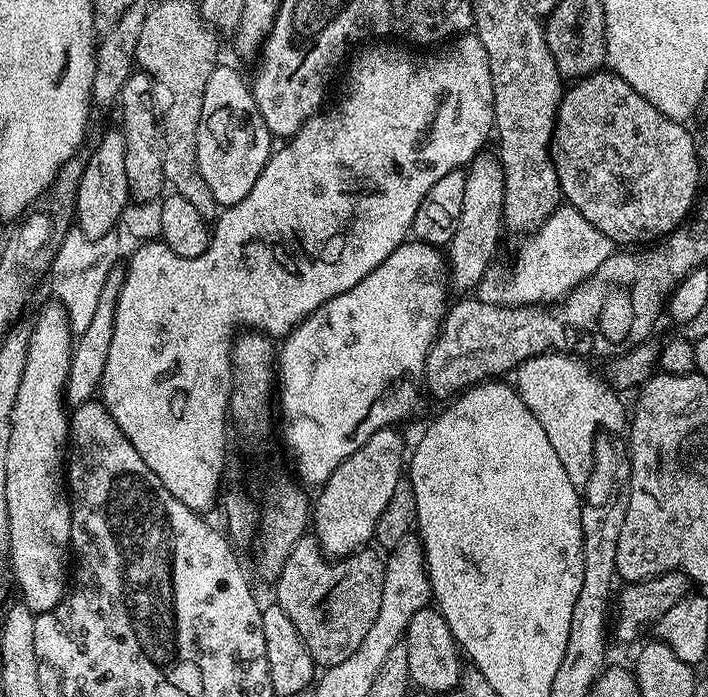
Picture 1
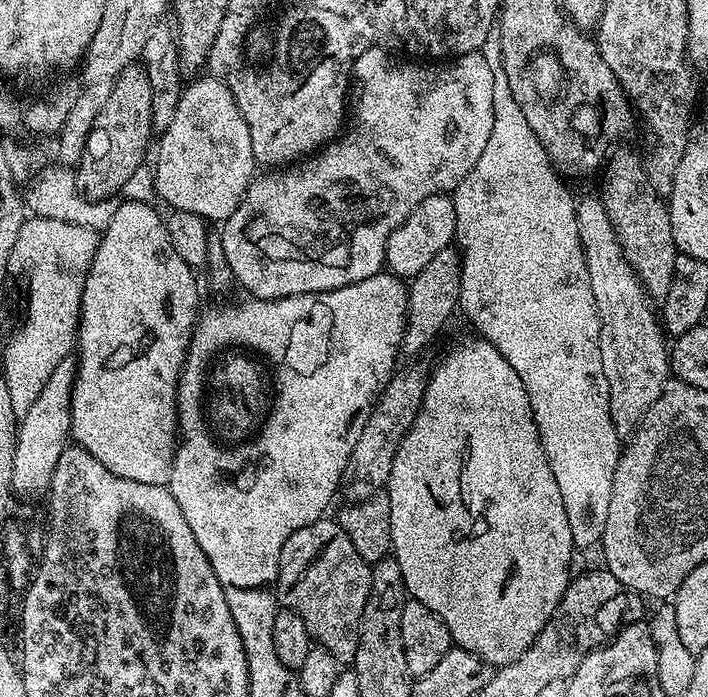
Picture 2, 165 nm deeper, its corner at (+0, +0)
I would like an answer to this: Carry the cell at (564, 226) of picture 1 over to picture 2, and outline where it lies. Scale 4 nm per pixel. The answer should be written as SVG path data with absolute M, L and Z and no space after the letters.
M493 30L480 47L482 58L486 58L490 66L491 81L494 84L494 127L490 129L490 139L486 141L486 150L474 162L474 170L462 178L462 182L451 193L454 202L454 218L456 219L455 247L460 254L460 302L459 311L464 311L464 316L473 324L475 331L483 339L488 340L514 371L518 378L522 378L522 386L526 386L526 394L530 398L530 406L534 414L536 429L542 442L542 450L548 459L550 470L554 470L554 482L558 482L558 491L562 494L562 506L566 506L566 518L570 522L573 549L596 548L600 543L600 535L604 533L606 510L610 510L610 490L614 482L614 470L620 461L622 451L622 438L617 435L610 418L608 409L608 384L602 374L600 361L600 319L598 306L594 302L594 290L590 290L590 274L586 270L584 261L584 247L578 238L576 226L576 203L574 196L568 193L568 188L563 184L561 173L553 168L542 142L530 130L530 122L526 122L526 114L522 114L522 106L514 102L514 94L510 94L510 82L506 79L506 70L502 70L500 57L500 33Z

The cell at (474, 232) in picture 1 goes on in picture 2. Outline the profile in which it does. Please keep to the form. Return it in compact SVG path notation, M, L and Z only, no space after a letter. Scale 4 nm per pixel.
M449 246L438 250L434 259L408 284L408 313L404 326L404 337L400 351L408 358L416 358L420 351L439 334L444 323L457 311L460 302L460 254L455 247Z

